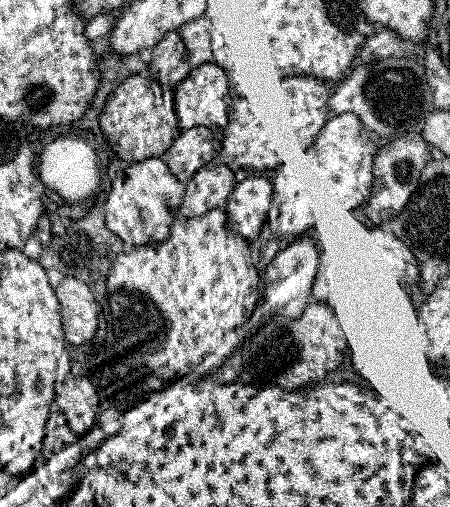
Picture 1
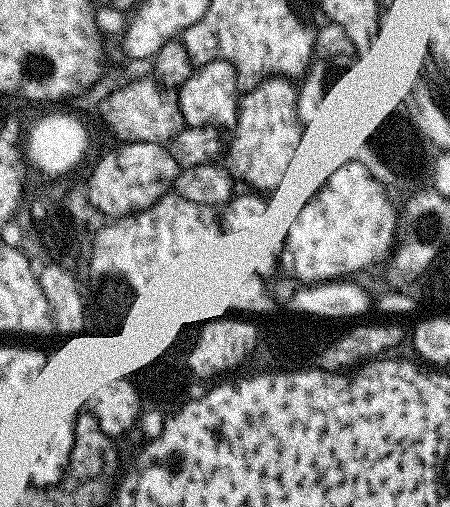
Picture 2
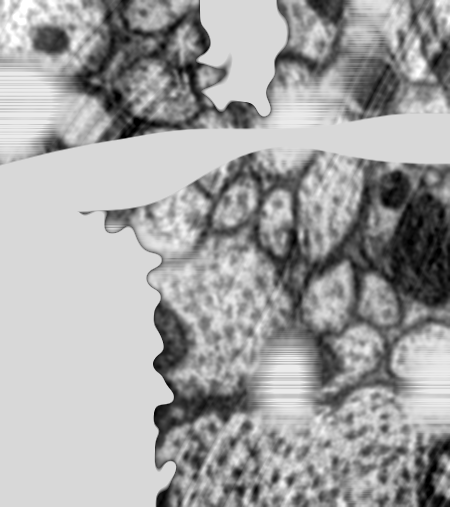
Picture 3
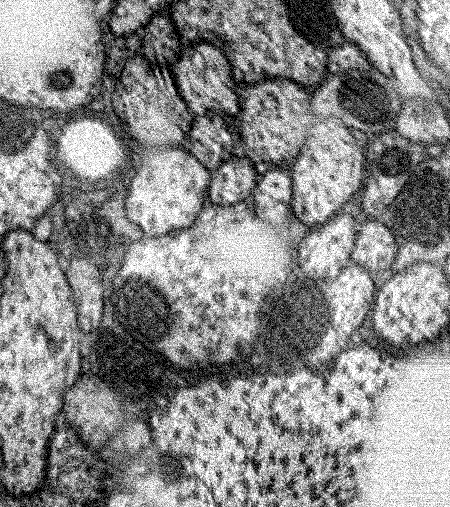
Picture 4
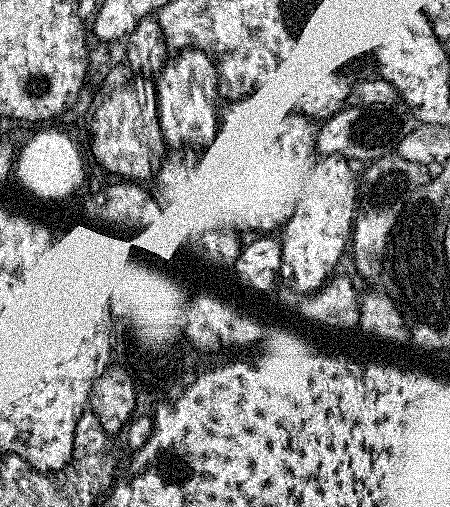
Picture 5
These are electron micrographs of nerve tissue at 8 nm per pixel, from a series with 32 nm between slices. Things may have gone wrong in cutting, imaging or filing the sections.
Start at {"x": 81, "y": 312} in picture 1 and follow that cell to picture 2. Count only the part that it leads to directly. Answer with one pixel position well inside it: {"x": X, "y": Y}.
{"x": 64, "y": 299}

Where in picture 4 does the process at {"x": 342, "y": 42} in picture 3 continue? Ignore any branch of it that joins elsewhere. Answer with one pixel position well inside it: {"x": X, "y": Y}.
{"x": 348, "y": 57}

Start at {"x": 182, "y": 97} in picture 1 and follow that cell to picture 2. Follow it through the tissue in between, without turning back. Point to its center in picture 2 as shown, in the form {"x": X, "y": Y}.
{"x": 208, "y": 97}

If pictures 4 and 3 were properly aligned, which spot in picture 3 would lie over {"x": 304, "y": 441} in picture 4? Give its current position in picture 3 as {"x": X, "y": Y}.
{"x": 312, "y": 455}

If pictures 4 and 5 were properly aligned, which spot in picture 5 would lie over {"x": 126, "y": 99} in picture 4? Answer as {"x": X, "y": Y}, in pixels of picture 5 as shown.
{"x": 102, "y": 115}

